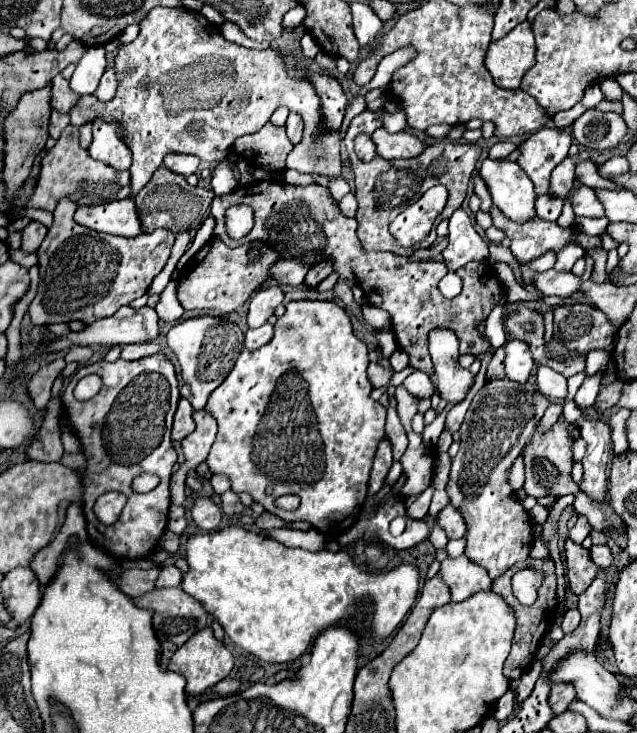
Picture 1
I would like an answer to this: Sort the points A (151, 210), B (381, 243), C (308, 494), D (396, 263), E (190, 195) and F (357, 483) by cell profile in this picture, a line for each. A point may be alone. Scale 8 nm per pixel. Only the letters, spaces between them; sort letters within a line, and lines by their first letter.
A E
B
C F
D

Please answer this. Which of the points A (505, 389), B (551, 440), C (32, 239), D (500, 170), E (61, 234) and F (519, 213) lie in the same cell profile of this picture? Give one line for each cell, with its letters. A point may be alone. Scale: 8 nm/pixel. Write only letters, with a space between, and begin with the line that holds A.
A
B
C
D F
E

